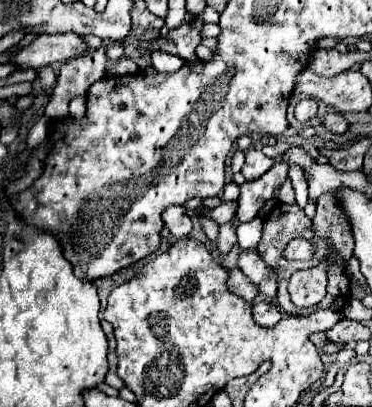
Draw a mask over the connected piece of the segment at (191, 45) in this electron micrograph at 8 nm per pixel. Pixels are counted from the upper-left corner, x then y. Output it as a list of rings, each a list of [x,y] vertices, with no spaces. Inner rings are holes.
[[[192,20],[192,22],[176,28],[176,30],[170,30],[170,34],[166,36],[170,42],[176,44],[180,58],[184,58],[184,60],[194,60],[194,58],[196,58],[194,50],[196,50],[196,46],[198,46],[200,40],[202,40],[202,38],[200,38],[200,28],[202,28],[202,24],[204,24],[204,22],[200,22],[200,20]]]

